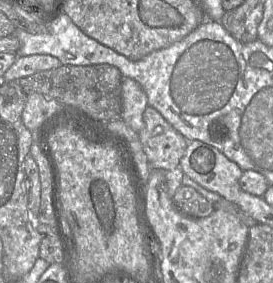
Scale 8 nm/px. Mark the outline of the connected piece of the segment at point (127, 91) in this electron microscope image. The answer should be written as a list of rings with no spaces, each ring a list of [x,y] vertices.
[[[122,78],[122,120],[139,133],[144,127],[143,113],[148,97],[141,85],[132,78]]]

